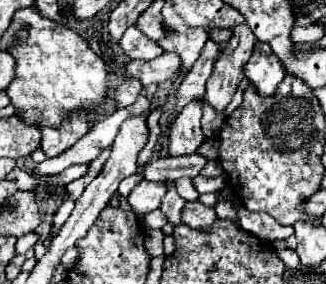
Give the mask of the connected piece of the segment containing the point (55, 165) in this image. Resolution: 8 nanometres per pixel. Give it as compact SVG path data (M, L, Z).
M140 94L132 106L120 108L114 114L106 116L104 120L96 122L96 126L84 138L80 138L80 142L76 142L72 148L68 148L66 152L62 152L56 158L48 158L42 164L38 164L34 176L54 176L74 164L90 164L102 152L102 148L106 148L114 142L114 138L120 130L120 124L126 118L132 118L134 114L142 114L148 108L150 108L150 98Z

